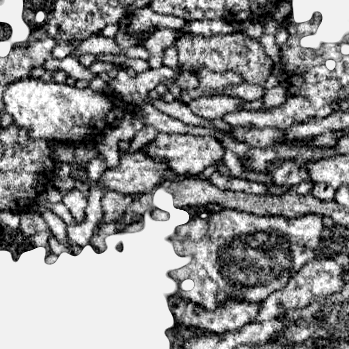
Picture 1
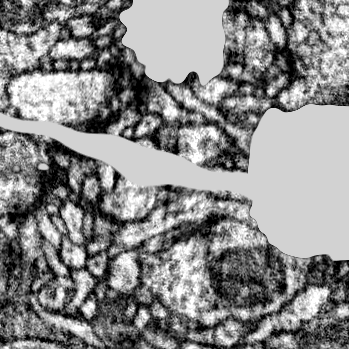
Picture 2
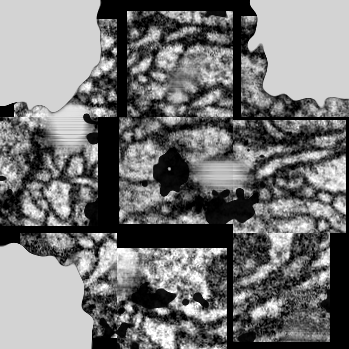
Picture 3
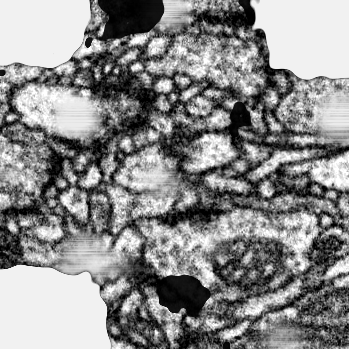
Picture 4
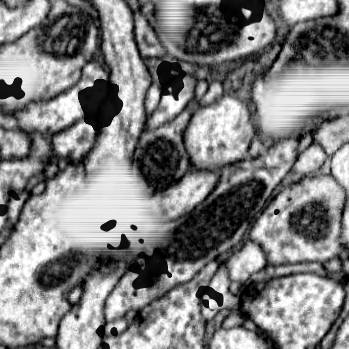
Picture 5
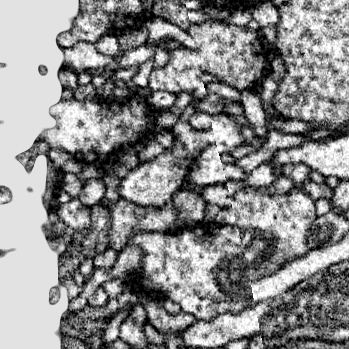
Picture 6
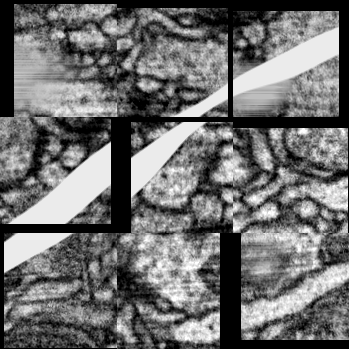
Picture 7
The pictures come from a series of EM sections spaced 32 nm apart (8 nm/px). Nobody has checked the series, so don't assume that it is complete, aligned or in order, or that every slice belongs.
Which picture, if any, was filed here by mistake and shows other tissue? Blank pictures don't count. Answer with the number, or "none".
5

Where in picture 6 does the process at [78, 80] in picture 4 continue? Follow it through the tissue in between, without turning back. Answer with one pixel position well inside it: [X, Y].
[88, 92]

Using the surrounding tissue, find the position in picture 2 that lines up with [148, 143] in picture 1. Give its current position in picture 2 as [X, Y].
[151, 131]

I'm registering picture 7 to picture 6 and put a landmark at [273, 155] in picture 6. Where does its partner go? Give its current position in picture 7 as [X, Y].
[280, 191]

